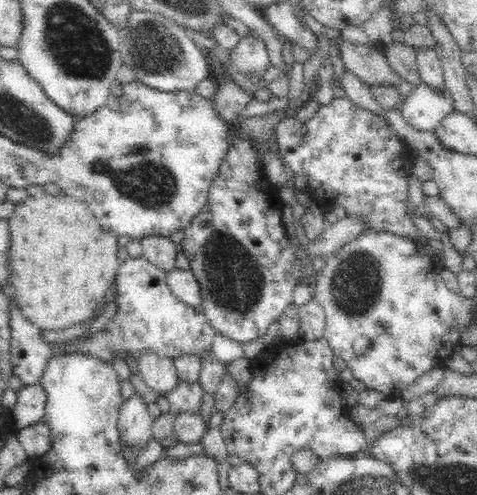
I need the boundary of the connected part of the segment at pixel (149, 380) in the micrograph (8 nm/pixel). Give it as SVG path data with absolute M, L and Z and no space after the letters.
M143 352L138 359L138 373L147 387L157 394L167 395L180 383L179 376L171 358L159 357L153 352Z

